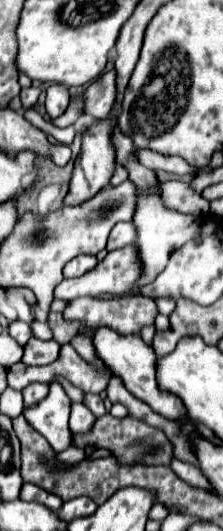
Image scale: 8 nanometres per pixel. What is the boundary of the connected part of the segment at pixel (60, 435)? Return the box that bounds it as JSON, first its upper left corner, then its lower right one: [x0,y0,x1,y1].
[23,400,69,452]

